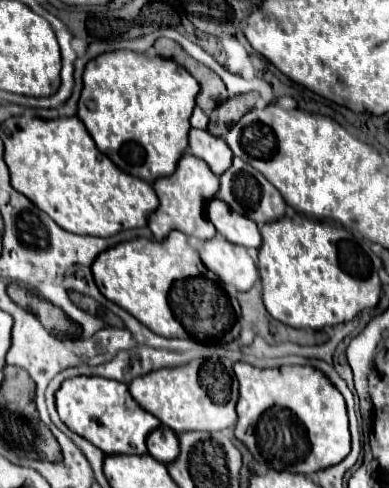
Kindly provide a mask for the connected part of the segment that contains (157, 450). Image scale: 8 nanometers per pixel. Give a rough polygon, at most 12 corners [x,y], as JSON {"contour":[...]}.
{"contour":[[168,427],[148,435],[148,453],[166,465],[180,455],[178,435]]}

